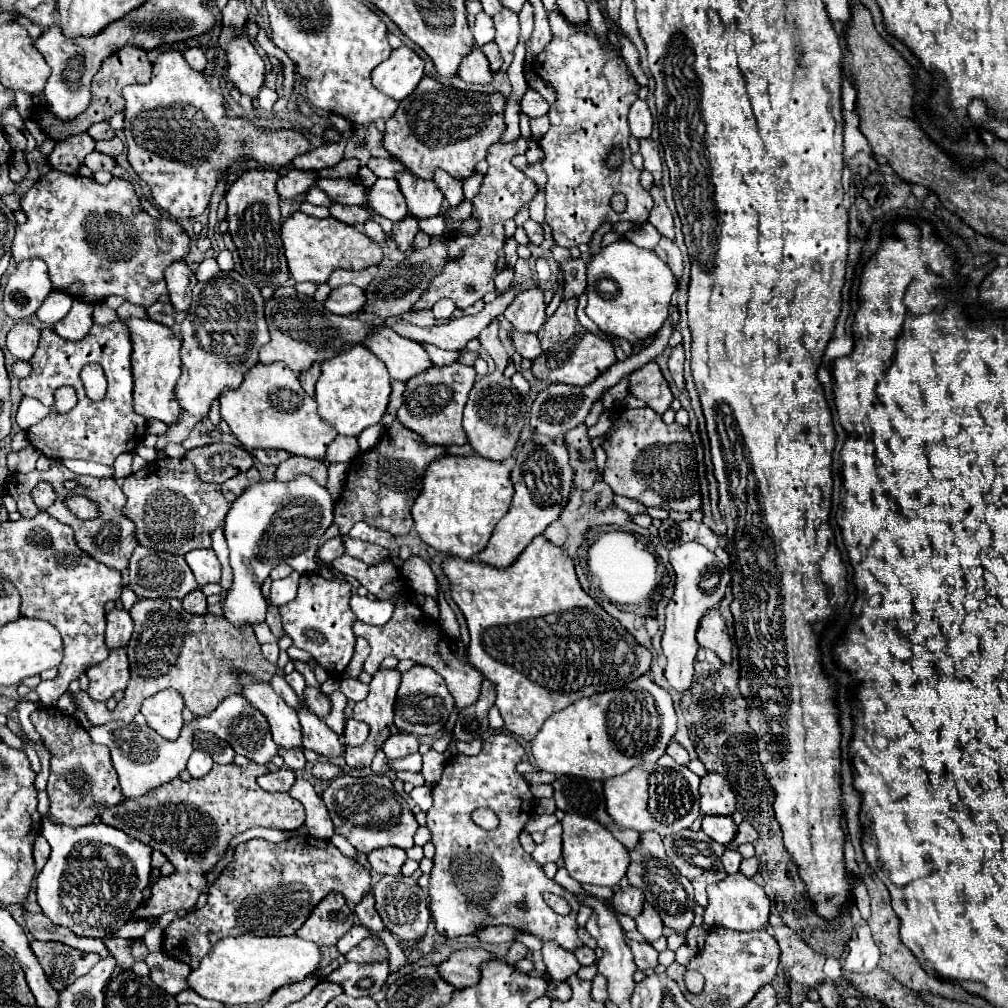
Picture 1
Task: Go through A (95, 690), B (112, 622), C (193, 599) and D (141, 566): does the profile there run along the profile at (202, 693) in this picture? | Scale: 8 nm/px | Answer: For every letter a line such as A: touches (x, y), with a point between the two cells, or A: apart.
A: touches (129, 668)
B: touches (132, 628)
C: touches (191, 612)
D: touches (160, 596)

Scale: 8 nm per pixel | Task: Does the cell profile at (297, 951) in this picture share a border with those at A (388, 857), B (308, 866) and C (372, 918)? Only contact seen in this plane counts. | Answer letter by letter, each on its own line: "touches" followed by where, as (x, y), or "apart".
A: apart
B: touches (238, 936)
C: apart

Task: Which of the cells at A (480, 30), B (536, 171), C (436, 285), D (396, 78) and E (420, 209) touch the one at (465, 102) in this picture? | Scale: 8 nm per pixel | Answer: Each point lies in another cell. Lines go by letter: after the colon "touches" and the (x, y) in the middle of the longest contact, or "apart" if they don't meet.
A: apart
B: apart
C: touches (490, 147)
D: touches (412, 90)
E: touches (417, 175)

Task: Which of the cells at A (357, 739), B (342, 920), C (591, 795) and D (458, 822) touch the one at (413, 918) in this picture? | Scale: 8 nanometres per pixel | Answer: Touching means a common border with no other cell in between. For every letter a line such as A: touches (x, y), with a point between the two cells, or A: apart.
A: apart
B: apart
C: apart
D: touches (428, 903)

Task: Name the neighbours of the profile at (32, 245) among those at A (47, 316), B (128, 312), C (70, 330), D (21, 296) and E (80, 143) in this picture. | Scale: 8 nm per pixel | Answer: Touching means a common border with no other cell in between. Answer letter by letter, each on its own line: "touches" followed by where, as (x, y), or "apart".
A: touches (63, 292)
B: touches (137, 304)
C: touches (83, 300)
D: touches (45, 264)
E: touches (63, 171)

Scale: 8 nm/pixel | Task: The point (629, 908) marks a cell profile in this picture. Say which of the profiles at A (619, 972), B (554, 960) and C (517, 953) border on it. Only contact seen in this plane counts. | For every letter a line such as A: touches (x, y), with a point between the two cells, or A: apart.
A: touches (613, 907)
B: apart
C: apart

